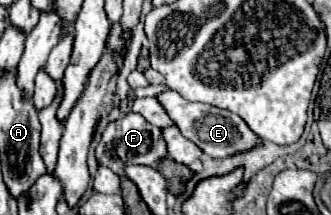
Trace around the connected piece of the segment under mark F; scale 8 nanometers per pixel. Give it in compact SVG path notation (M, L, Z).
M133 112L125 114L123 118L119 118L115 122L109 122L101 136L101 142L95 148L95 158L97 158L99 166L111 168L115 174L121 174L125 170L125 166L131 166L131 164L145 164L145 166L155 168L157 162L165 154L167 154L167 148L165 148L161 128L151 126L141 114L133 114Z

